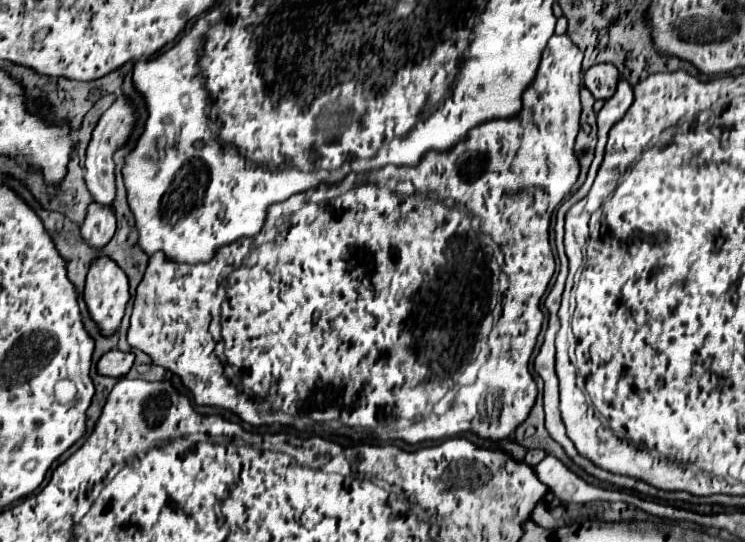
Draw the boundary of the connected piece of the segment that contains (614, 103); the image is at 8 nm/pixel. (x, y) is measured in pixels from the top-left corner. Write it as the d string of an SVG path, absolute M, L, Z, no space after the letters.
M620 78L616 94L614 94L612 98L608 98L606 104L602 106L602 110L598 112L598 144L596 144L596 154L594 154L594 162L592 162L592 166L590 166L588 178L586 178L584 186L564 204L566 208L570 208L574 202L578 202L578 200L590 190L590 186L592 186L592 182L594 182L594 178L596 178L596 172L598 172L598 168L600 168L600 164L602 164L602 158L604 158L604 146L606 146L608 130L626 114L626 110L630 108L632 100L634 100L634 96L632 96L632 86L630 86L624 78Z

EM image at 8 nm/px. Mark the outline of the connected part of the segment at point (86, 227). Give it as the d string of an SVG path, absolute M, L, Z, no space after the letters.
M96 202L88 204L88 216L80 226L82 238L94 248L102 248L110 242L116 230L116 218L112 206L96 206Z

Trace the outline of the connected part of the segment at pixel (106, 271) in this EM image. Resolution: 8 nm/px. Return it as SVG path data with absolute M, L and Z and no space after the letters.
M94 258L86 276L84 300L90 316L106 336L118 330L128 298L128 278L116 262L112 258Z

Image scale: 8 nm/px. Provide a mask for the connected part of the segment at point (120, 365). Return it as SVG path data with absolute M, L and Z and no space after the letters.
M110 350L106 352L100 362L98 362L98 372L104 376L126 376L128 370L134 364L134 354L132 352L122 352L122 350Z

